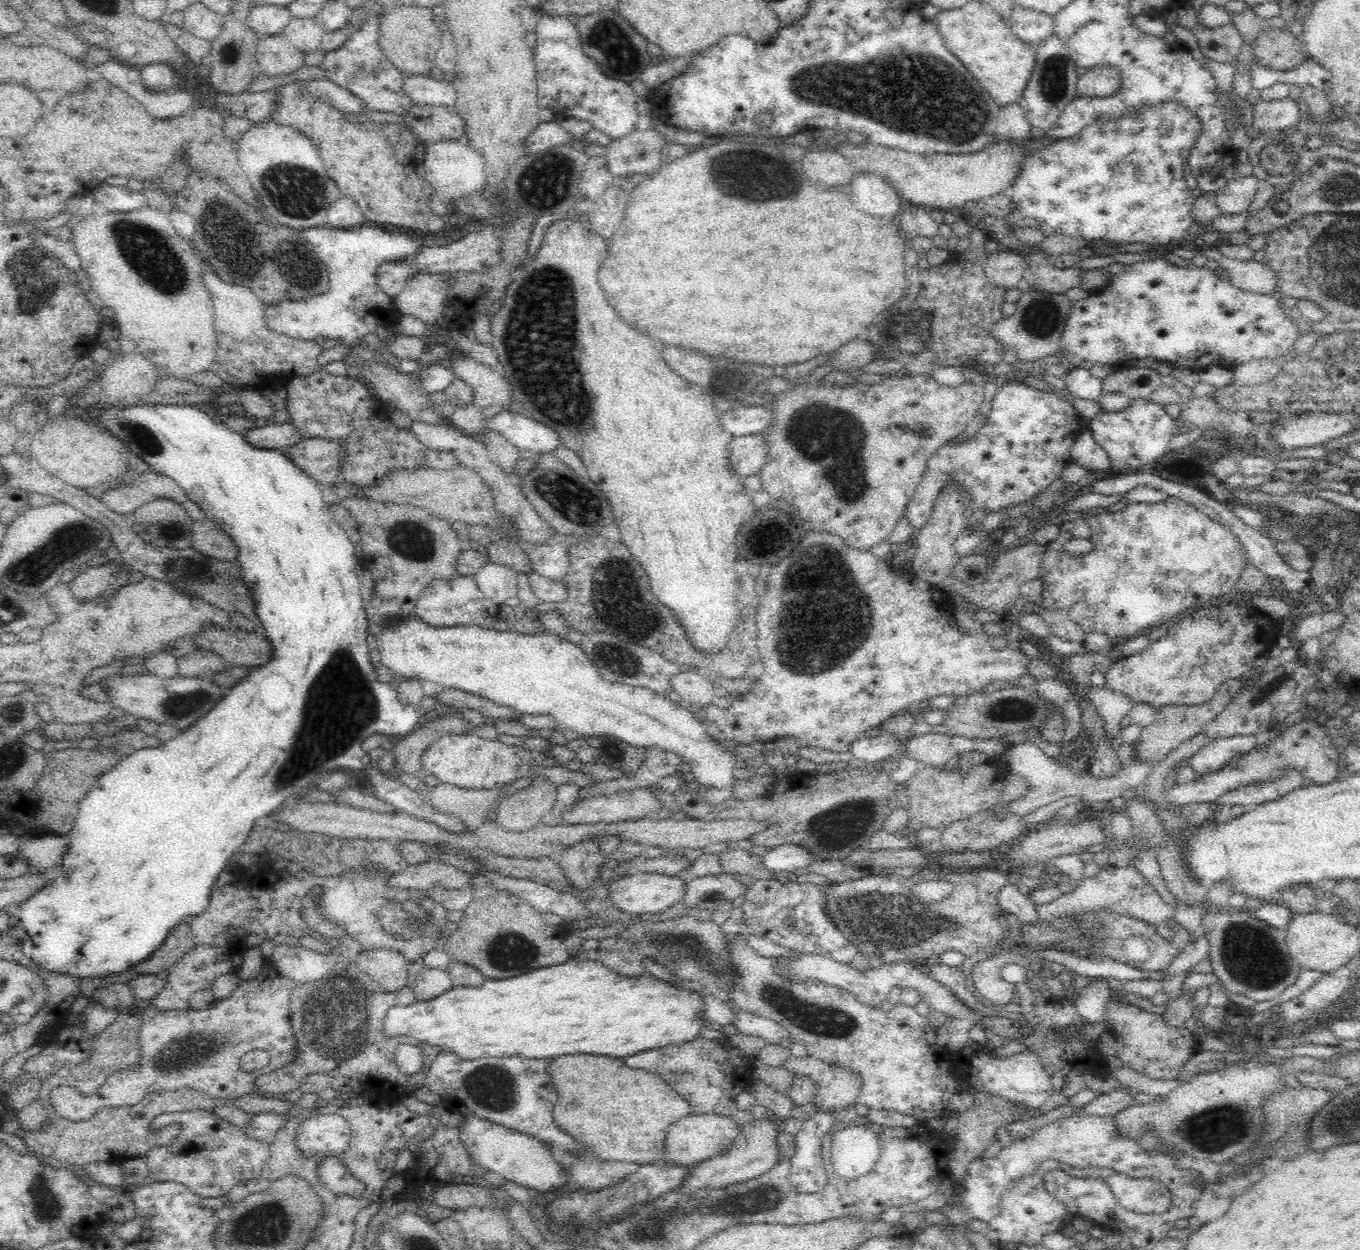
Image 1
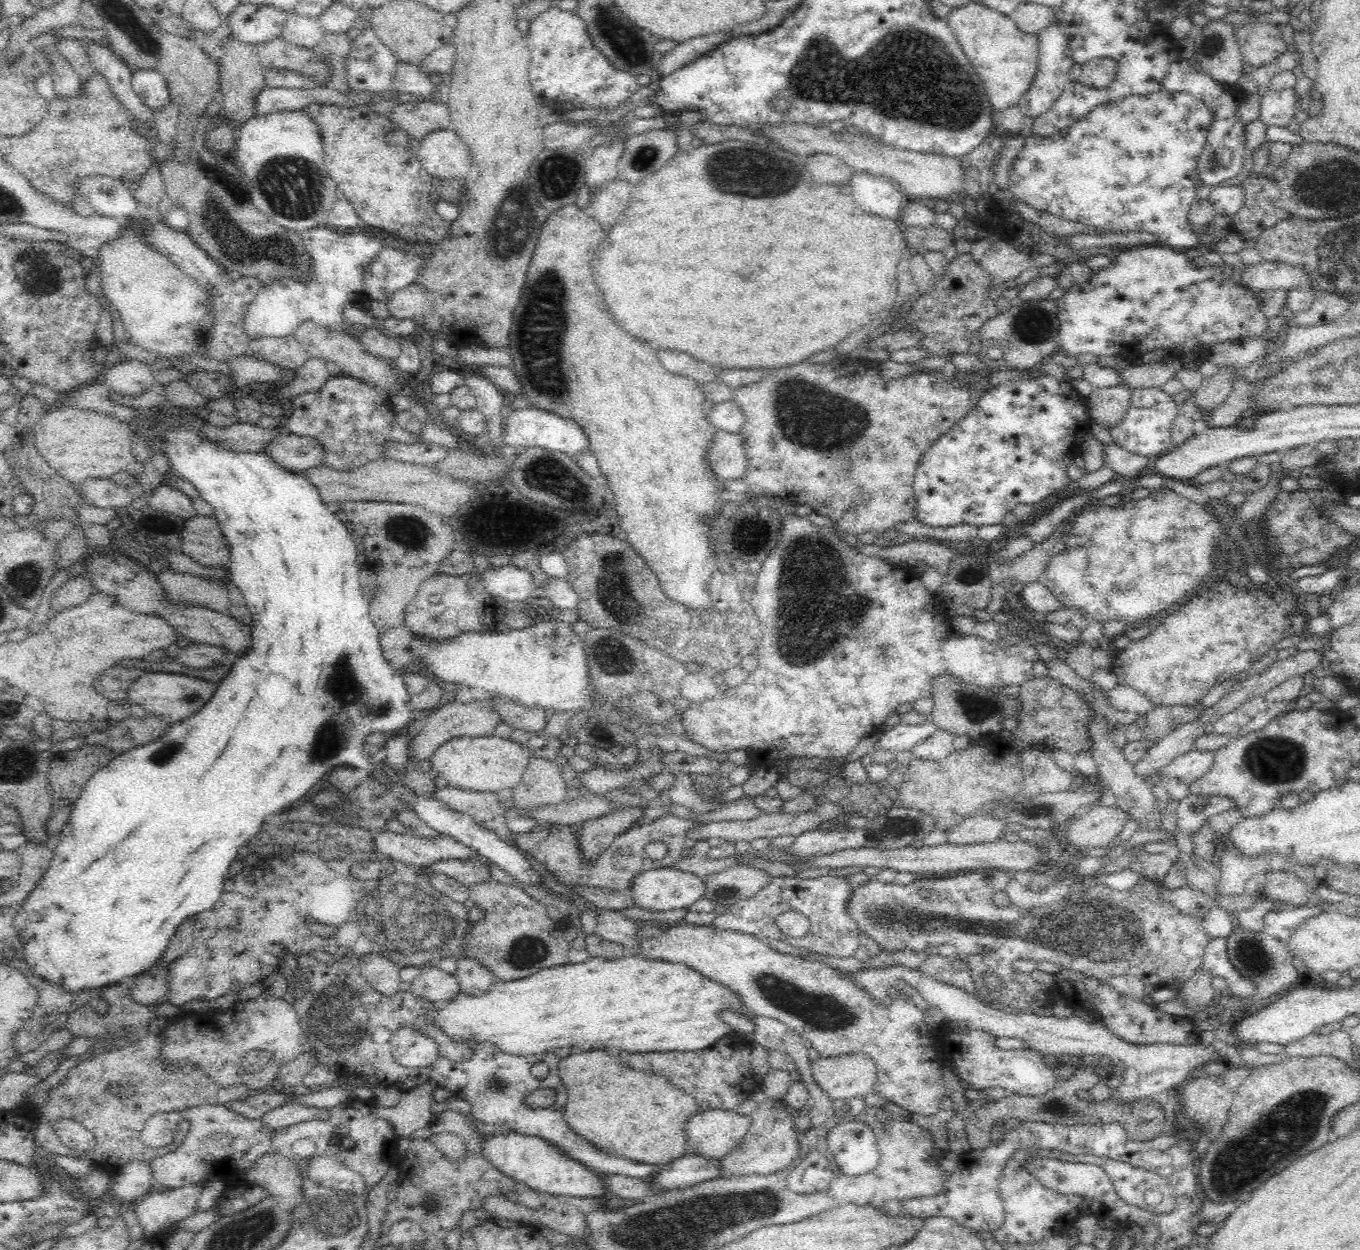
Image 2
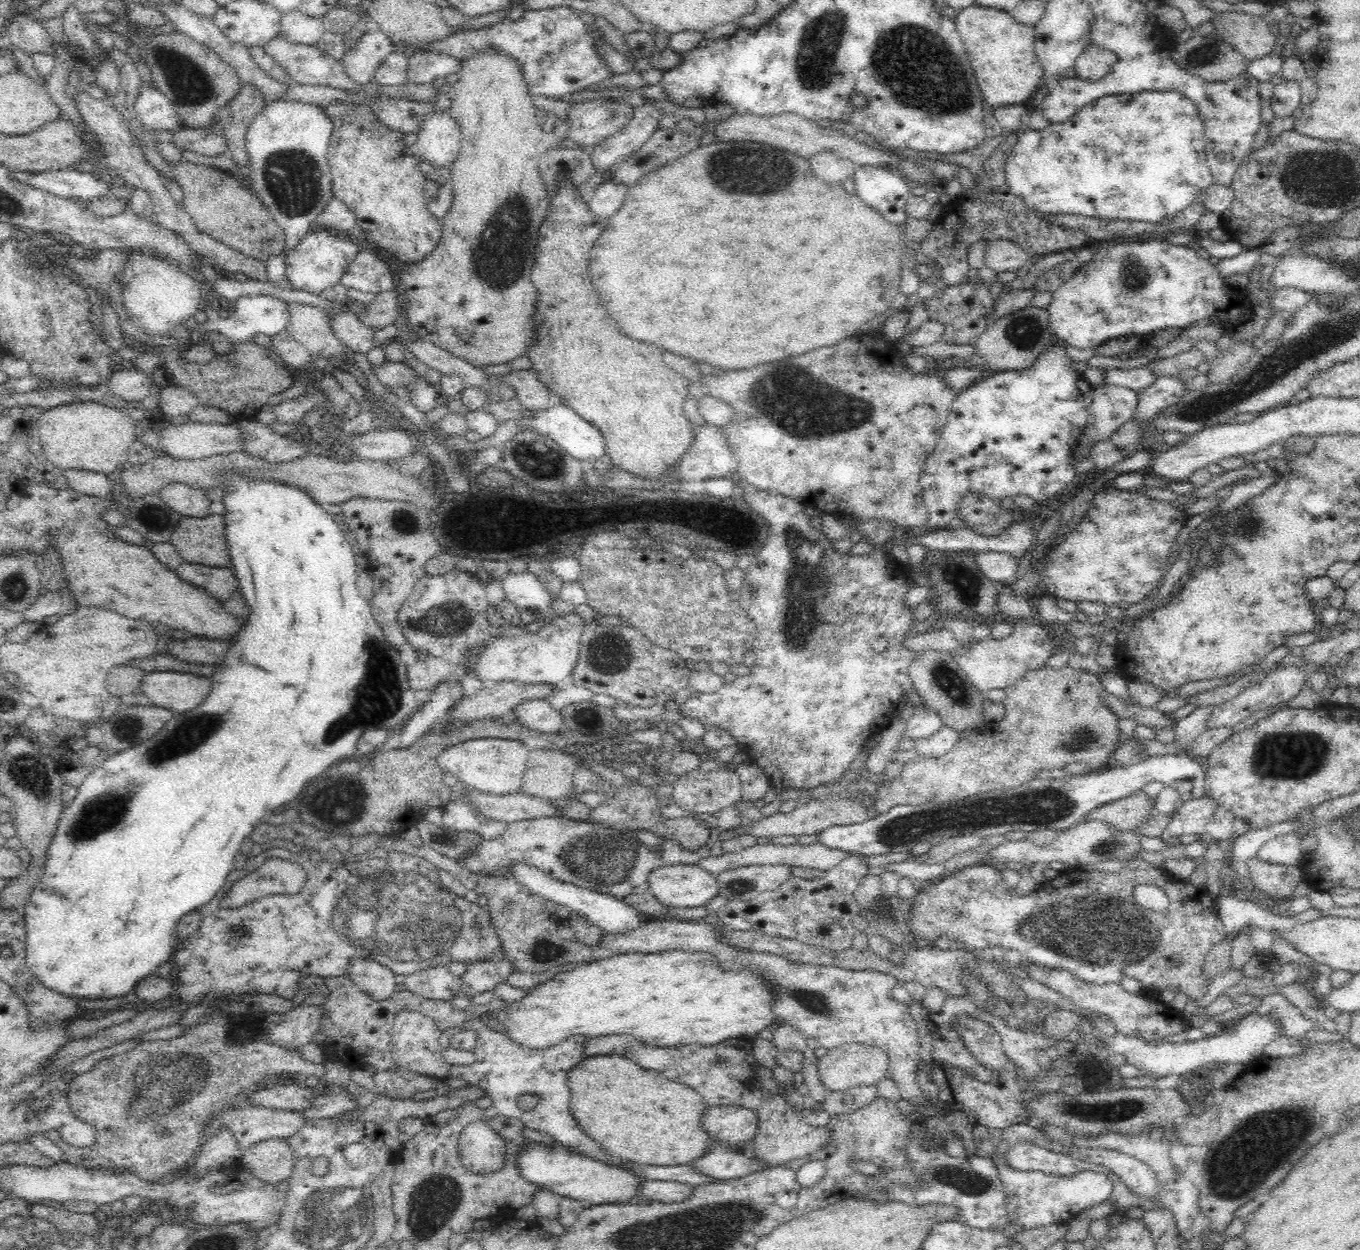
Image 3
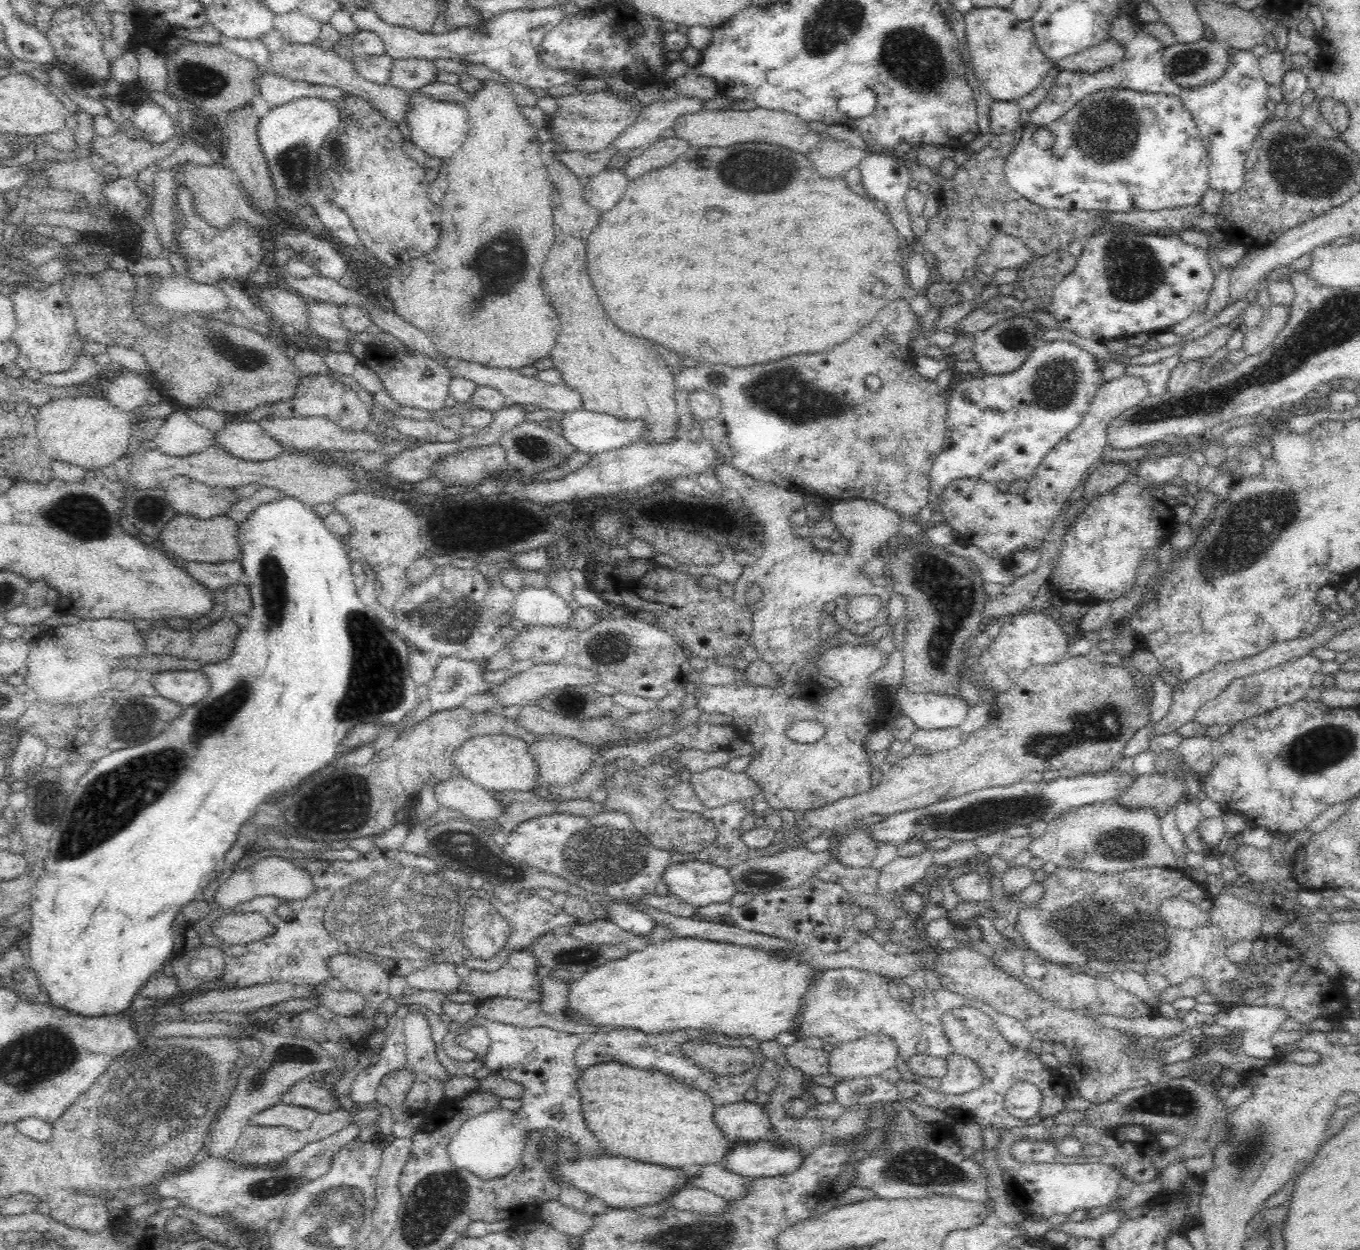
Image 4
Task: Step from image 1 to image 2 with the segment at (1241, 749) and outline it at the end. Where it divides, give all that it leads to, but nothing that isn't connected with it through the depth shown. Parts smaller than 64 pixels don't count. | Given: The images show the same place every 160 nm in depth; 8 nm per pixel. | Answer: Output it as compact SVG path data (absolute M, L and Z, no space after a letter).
M1192 749L1185 752L1182 756L1177 756L1174 760L1171 760L1164 768L1161 768L1159 772L1156 772L1156 776L1159 773L1162 780L1166 778L1179 778L1184 784L1192 784L1196 782L1201 776L1204 776L1211 769L1215 755L1215 749L1198 751Z

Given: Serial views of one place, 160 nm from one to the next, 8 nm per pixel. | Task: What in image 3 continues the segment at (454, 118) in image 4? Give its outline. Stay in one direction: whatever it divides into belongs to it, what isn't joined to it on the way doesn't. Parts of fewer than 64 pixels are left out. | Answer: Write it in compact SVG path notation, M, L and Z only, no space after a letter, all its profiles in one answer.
M447 110L432 113L422 119L417 141L411 151L418 159L437 167L454 164L460 152L462 132Z

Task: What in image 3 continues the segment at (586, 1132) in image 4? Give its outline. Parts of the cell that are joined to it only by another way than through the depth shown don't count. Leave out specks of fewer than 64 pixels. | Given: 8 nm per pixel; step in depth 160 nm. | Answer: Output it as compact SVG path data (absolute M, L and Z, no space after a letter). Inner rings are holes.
M472 1018L464 1022L456 1028L458 1032L472 1030L478 1033L478 1042L472 1048L474 1062L470 1065L450 1064L447 1078L463 1079L468 1086L474 1086L484 1091L483 1097L492 1101L490 1108L482 1109L482 1115L485 1118L494 1118L497 1116L518 1119L522 1125L530 1130L537 1130L550 1135L554 1141L563 1144L573 1153L590 1157L600 1162L624 1167L630 1169L634 1173L648 1180L668 1180L670 1182L684 1182L692 1186L698 1184L708 1184L708 1182L716 1182L717 1180L708 1177L698 1171L694 1171L688 1164L672 1165L672 1166L654 1166L643 1165L639 1162L631 1160L620 1160L620 1158L612 1158L608 1156L598 1142L588 1138L586 1133L582 1132L580 1125L576 1123L576 1119L570 1113L569 1105L571 1100L570 1087L568 1087L567 1078L570 1066L578 1064L582 1060L584 1054L584 1046L586 1046L586 1038L584 1036L570 1036L566 1042L552 1046L552 1048L528 1048L518 1045L512 1041L510 1037L506 1037L504 1033L494 1032L488 1027L484 1021ZM520 1094L536 1094L540 1097L540 1104L528 1112L522 1112L516 1106L516 1098Z

